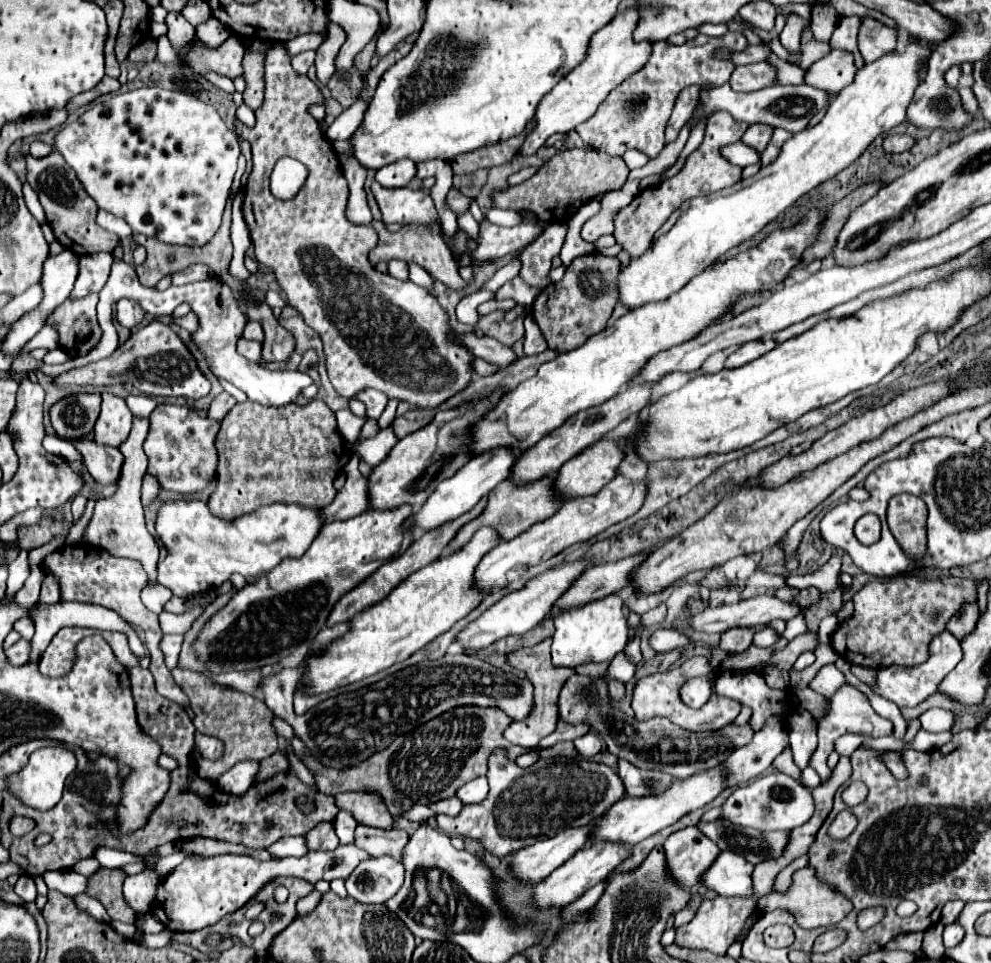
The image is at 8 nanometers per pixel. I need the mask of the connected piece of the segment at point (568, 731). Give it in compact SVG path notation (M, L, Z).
M558 719L555 731L543 738L537 745L537 748L548 748L555 745L559 741L574 741L576 738L579 738L578 725L582 724L577 724L573 726L565 722L561 723L561 720Z

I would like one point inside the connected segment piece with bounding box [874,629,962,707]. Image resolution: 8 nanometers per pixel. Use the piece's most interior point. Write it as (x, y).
(907, 686)

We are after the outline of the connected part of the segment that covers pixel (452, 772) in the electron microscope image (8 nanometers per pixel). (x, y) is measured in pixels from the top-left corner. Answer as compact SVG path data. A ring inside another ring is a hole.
M462 705L430 719L408 735L396 737L386 749L374 753L372 757L352 767L324 767L310 751L306 751L302 763L310 769L322 793L336 795L344 791L358 791L370 787L382 793L382 799L386 801L390 813L398 817L400 811L408 809L412 803L428 805L432 801L452 797L456 789L464 783L486 775L488 757L498 747L506 747L510 759L516 759L522 753L522 747L514 747L504 739L504 729L510 723L512 719L498 707L482 709L474 705Z

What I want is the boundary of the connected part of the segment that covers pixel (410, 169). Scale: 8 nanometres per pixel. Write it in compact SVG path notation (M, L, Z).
M410 159L390 163L376 171L376 181L382 183L382 187L390 187L390 189L406 187L414 177L416 177L416 163Z

